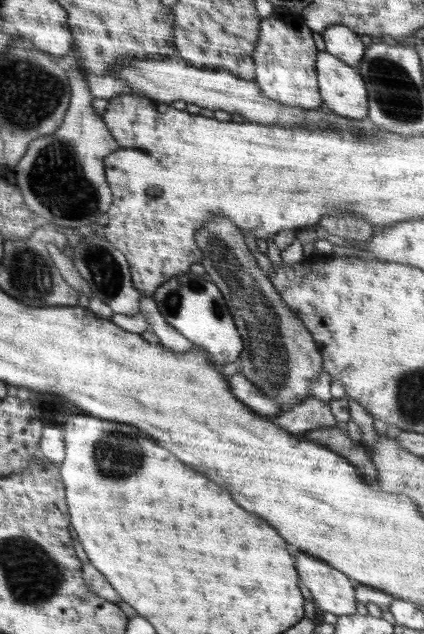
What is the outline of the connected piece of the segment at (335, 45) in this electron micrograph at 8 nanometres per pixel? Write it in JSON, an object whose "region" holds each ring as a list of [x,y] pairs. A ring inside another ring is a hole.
{"region":[[[334,24],[320,34],[324,38],[325,51],[348,65],[356,66],[366,51],[360,35],[344,25]]]}

